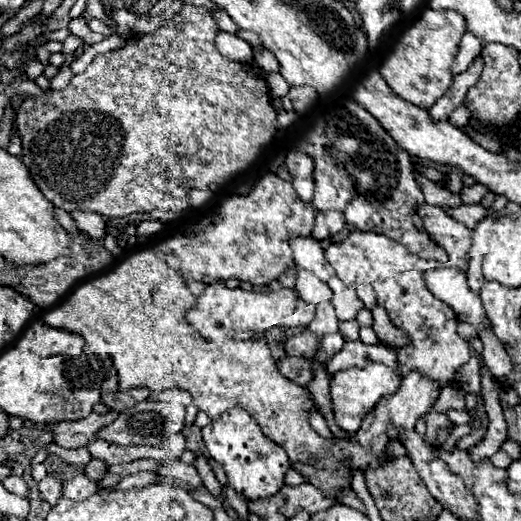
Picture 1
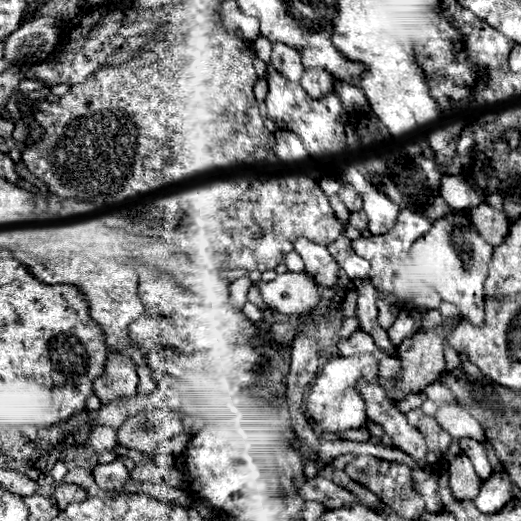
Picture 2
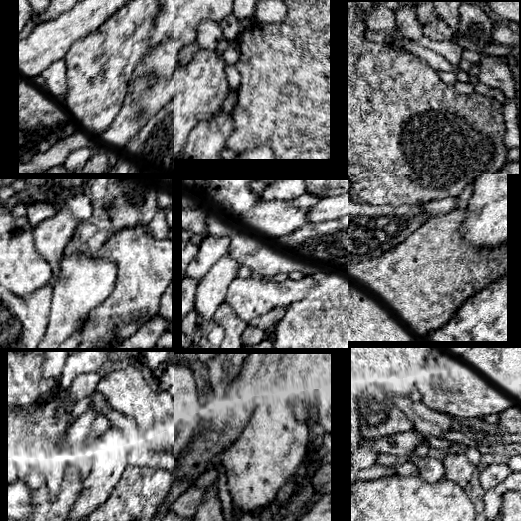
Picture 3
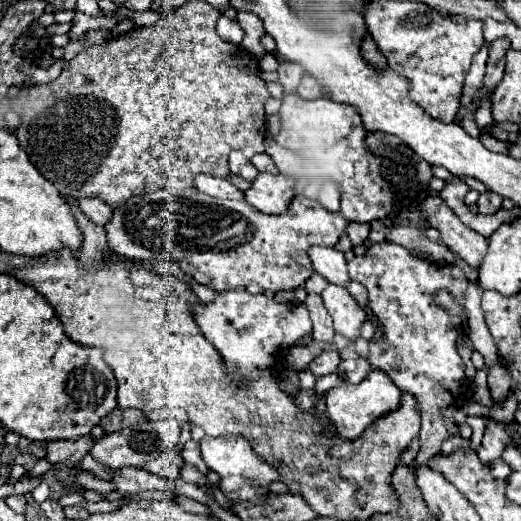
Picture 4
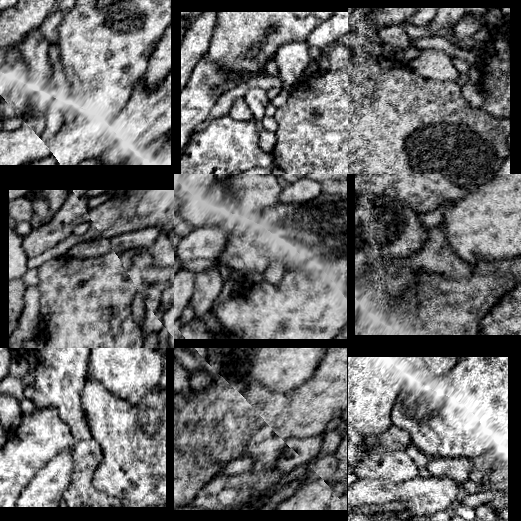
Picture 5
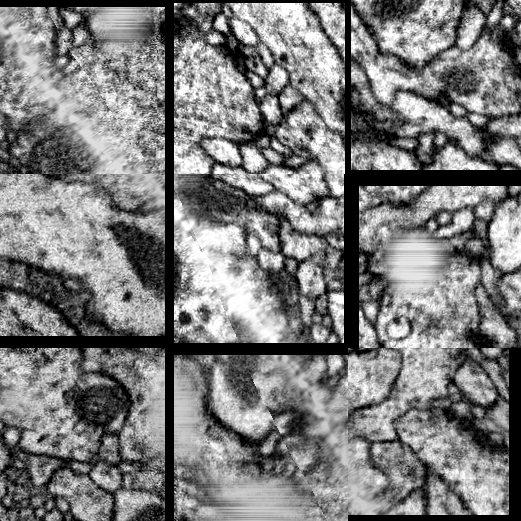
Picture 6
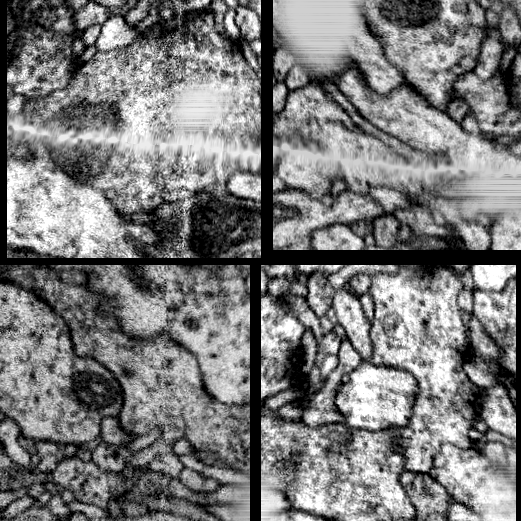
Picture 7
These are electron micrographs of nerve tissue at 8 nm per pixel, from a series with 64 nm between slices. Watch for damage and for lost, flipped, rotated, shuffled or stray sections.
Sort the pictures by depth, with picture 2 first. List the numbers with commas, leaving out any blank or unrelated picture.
2, 3, 1, 4, 5, 7, 6

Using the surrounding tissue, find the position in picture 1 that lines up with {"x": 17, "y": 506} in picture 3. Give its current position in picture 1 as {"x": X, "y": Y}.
{"x": 514, "y": 484}

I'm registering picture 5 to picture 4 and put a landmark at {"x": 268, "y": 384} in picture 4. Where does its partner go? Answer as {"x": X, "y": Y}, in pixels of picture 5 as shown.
{"x": 255, "y": 379}

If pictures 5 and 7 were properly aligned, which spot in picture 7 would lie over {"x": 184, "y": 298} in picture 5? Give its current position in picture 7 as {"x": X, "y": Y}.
{"x": 337, "y": 314}

